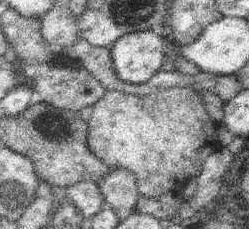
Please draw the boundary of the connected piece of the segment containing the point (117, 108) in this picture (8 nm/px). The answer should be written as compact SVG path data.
M173 87L151 95L138 97L119 91L106 91L93 105L88 123L88 147L109 169L123 167L136 176L142 197L161 197L167 191L182 192L189 179L198 178L209 155L222 149L217 137L220 124L212 120L205 110L203 97L192 89Z

